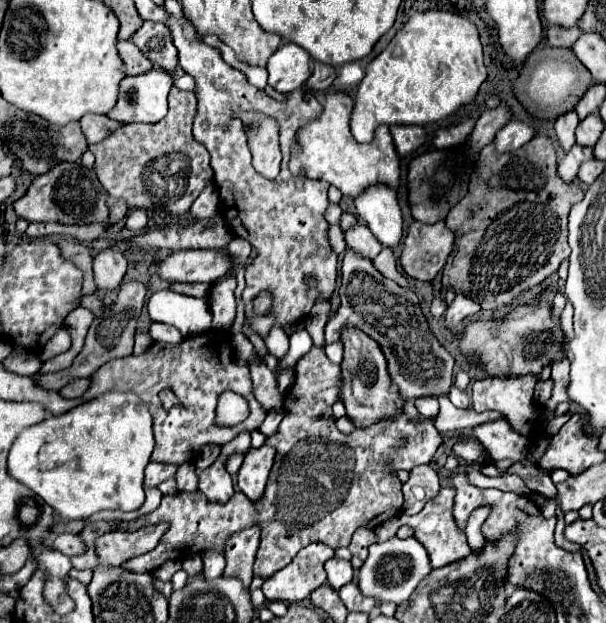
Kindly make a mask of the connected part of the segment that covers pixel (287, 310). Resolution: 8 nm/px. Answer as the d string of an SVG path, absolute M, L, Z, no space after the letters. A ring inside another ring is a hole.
M168 19L172 31L174 47L178 49L180 67L196 81L196 115L194 115L194 139L200 141L212 155L214 181L220 193L220 215L230 219L232 231L238 237L248 239L248 243L258 251L252 263L246 267L246 289L242 293L246 305L246 317L260 337L266 337L272 325L284 327L296 319L306 319L318 295L330 297L336 287L336 253L330 249L326 231L328 223L324 211L328 207L328 183L308 181L294 177L288 169L290 149L298 127L316 119L322 105L308 89L294 89L288 93L284 103L274 101L264 91L252 87L246 77L224 63L218 49L198 41L188 39L178 21ZM238 111L260 111L274 117L280 123L280 149L282 149L282 169L276 179L266 179L254 171L252 154L248 146L245 124L234 117ZM306 277L314 277L318 287L308 287ZM260 291L272 293L270 315L256 315L252 301Z

